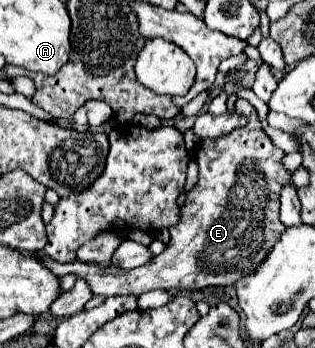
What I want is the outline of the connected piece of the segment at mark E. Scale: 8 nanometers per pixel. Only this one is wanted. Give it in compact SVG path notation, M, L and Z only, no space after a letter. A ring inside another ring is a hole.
M238 99L236 111L248 119L244 127L238 127L232 133L216 137L216 139L204 139L196 147L194 155L198 163L198 183L188 193L182 205L182 219L178 225L170 229L172 239L158 257L154 257L148 265L136 267L132 271L124 271L114 265L110 265L108 269L100 269L98 265L86 265L86 263L80 263L78 259L72 263L56 263L44 251L40 251L38 255L42 257L44 265L58 277L64 277L66 273L76 273L78 277L90 283L96 295L102 295L102 297L110 297L110 295L136 295L138 297L140 293L146 293L152 289L180 291L180 289L204 289L210 285L228 287L240 281L244 273L252 273L252 269L256 269L256 265L264 261L264 257L268 255L268 249L272 249L272 245L276 243L276 237L280 237L280 233L284 231L278 219L280 189L290 181L290 177L288 177L288 169L284 169L282 165L284 151L278 149L272 143L272 139L264 133L258 121L256 109L248 101Z

